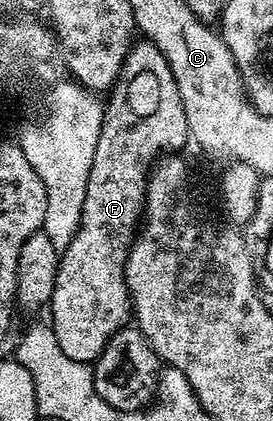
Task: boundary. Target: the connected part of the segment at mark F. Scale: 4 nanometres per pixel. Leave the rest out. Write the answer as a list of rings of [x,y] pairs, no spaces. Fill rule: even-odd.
[[[139,39],[131,46],[131,50],[127,53],[125,63],[121,67],[119,77],[115,84],[109,90],[109,96],[105,101],[103,110],[103,126],[99,132],[97,139],[97,151],[93,151],[93,167],[89,167],[89,183],[85,187],[85,203],[81,211],[81,219],[79,220],[79,230],[73,235],[73,239],[69,243],[69,247],[62,250],[59,258],[59,270],[57,271],[57,279],[53,287],[53,295],[51,296],[51,304],[49,312],[49,324],[52,331],[57,335],[57,344],[61,346],[64,355],[69,355],[69,359],[93,363],[101,355],[101,351],[109,343],[109,339],[117,330],[124,328],[132,320],[133,306],[131,304],[131,293],[127,290],[127,256],[131,251],[131,244],[135,241],[135,234],[139,231],[141,218],[143,216],[143,202],[147,199],[147,182],[157,164],[164,155],[175,155],[180,152],[179,149],[186,141],[189,141],[187,132],[187,120],[185,119],[185,107],[181,95],[177,91],[177,83],[173,79],[173,71],[169,67],[169,63],[165,59],[165,55],[161,55],[161,51],[152,41]]]

